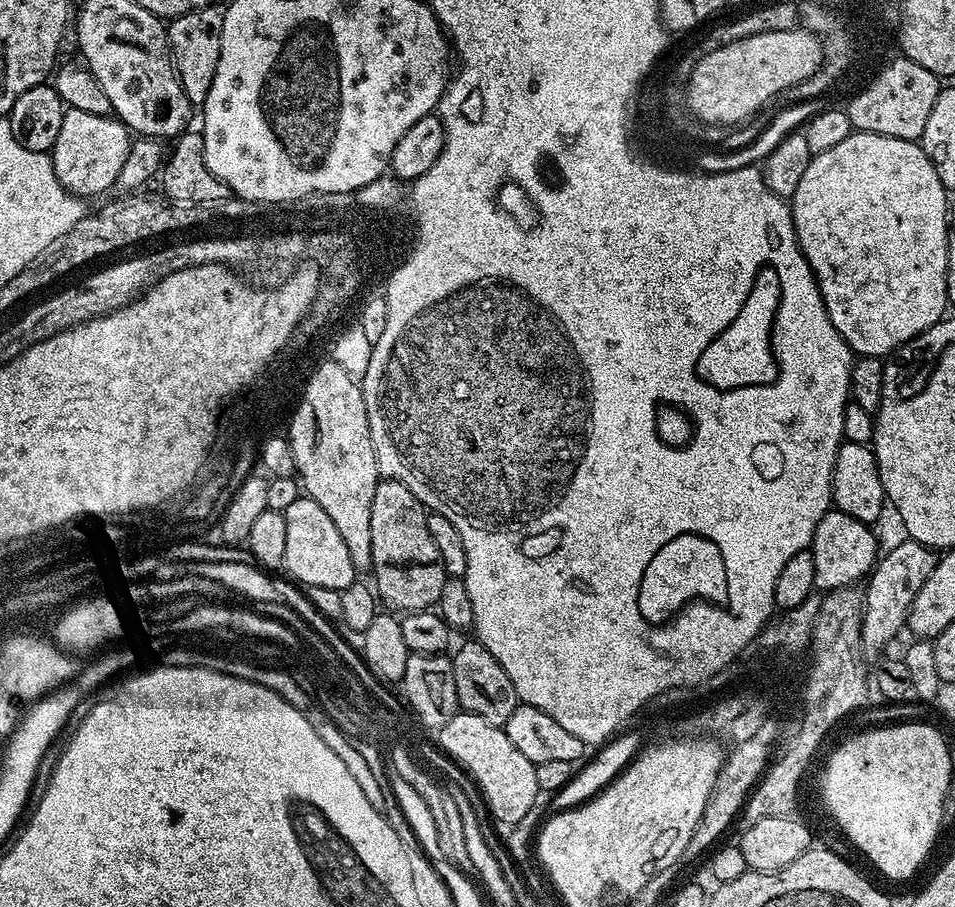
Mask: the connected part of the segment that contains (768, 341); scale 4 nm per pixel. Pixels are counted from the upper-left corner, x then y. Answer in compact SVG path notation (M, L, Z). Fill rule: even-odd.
M771 266L761 268L756 273L755 282L747 297L740 304L739 314L735 316L734 322L725 325L723 331L699 356L698 377L724 391L772 384L779 372L771 333L780 298L781 280L776 269Z

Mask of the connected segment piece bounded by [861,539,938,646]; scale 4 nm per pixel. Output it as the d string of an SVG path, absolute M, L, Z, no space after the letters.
M909 539L904 541L902 546L883 553L877 559L867 577L864 589L865 608L864 621L861 624L861 638L865 645L882 646L890 639L901 635L914 598L918 590L922 590L926 578L930 578L937 559L937 553L933 549L919 547L916 541Z

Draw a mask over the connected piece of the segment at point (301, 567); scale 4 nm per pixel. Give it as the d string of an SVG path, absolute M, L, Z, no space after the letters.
M297 498L286 506L283 512L286 518L286 554L283 571L293 581L304 586L324 586L330 590L341 592L357 579L358 570L354 562L350 562L350 550L346 550L346 542L342 542L334 522L330 522L330 514L318 506L318 502L307 498Z

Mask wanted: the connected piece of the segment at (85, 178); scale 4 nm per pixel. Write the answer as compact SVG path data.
M65 107L62 130L58 130L58 138L50 153L54 174L64 188L72 186L73 191L76 184L78 197L82 198L82 190L86 190L86 198L96 198L108 187L111 189L115 185L132 143L129 129L125 128L119 119L112 116L86 114L86 110Z

